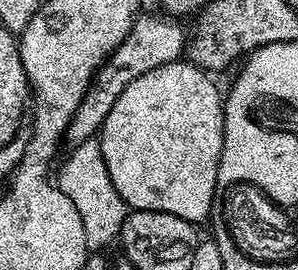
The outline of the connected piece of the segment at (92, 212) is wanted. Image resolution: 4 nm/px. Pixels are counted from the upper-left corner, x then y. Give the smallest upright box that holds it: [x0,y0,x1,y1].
[57,140,129,251]

